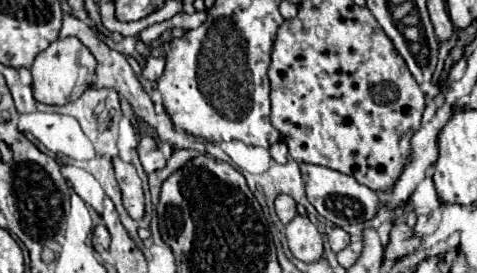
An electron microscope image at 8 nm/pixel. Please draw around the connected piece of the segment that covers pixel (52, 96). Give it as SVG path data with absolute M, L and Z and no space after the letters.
M59 38L55 40L47 50L43 50L33 66L31 66L31 76L33 76L33 96L37 102L43 104L69 104L77 100L81 94L90 86L95 78L95 68L97 62L77 38Z

